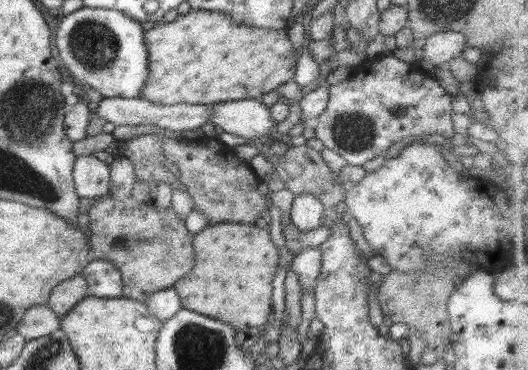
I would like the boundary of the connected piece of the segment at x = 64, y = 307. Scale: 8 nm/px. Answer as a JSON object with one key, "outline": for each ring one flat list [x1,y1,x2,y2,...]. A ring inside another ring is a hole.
{"outline":[[81,273,57,283,45,304,57,317,63,317,75,303,87,296,87,281]]}

